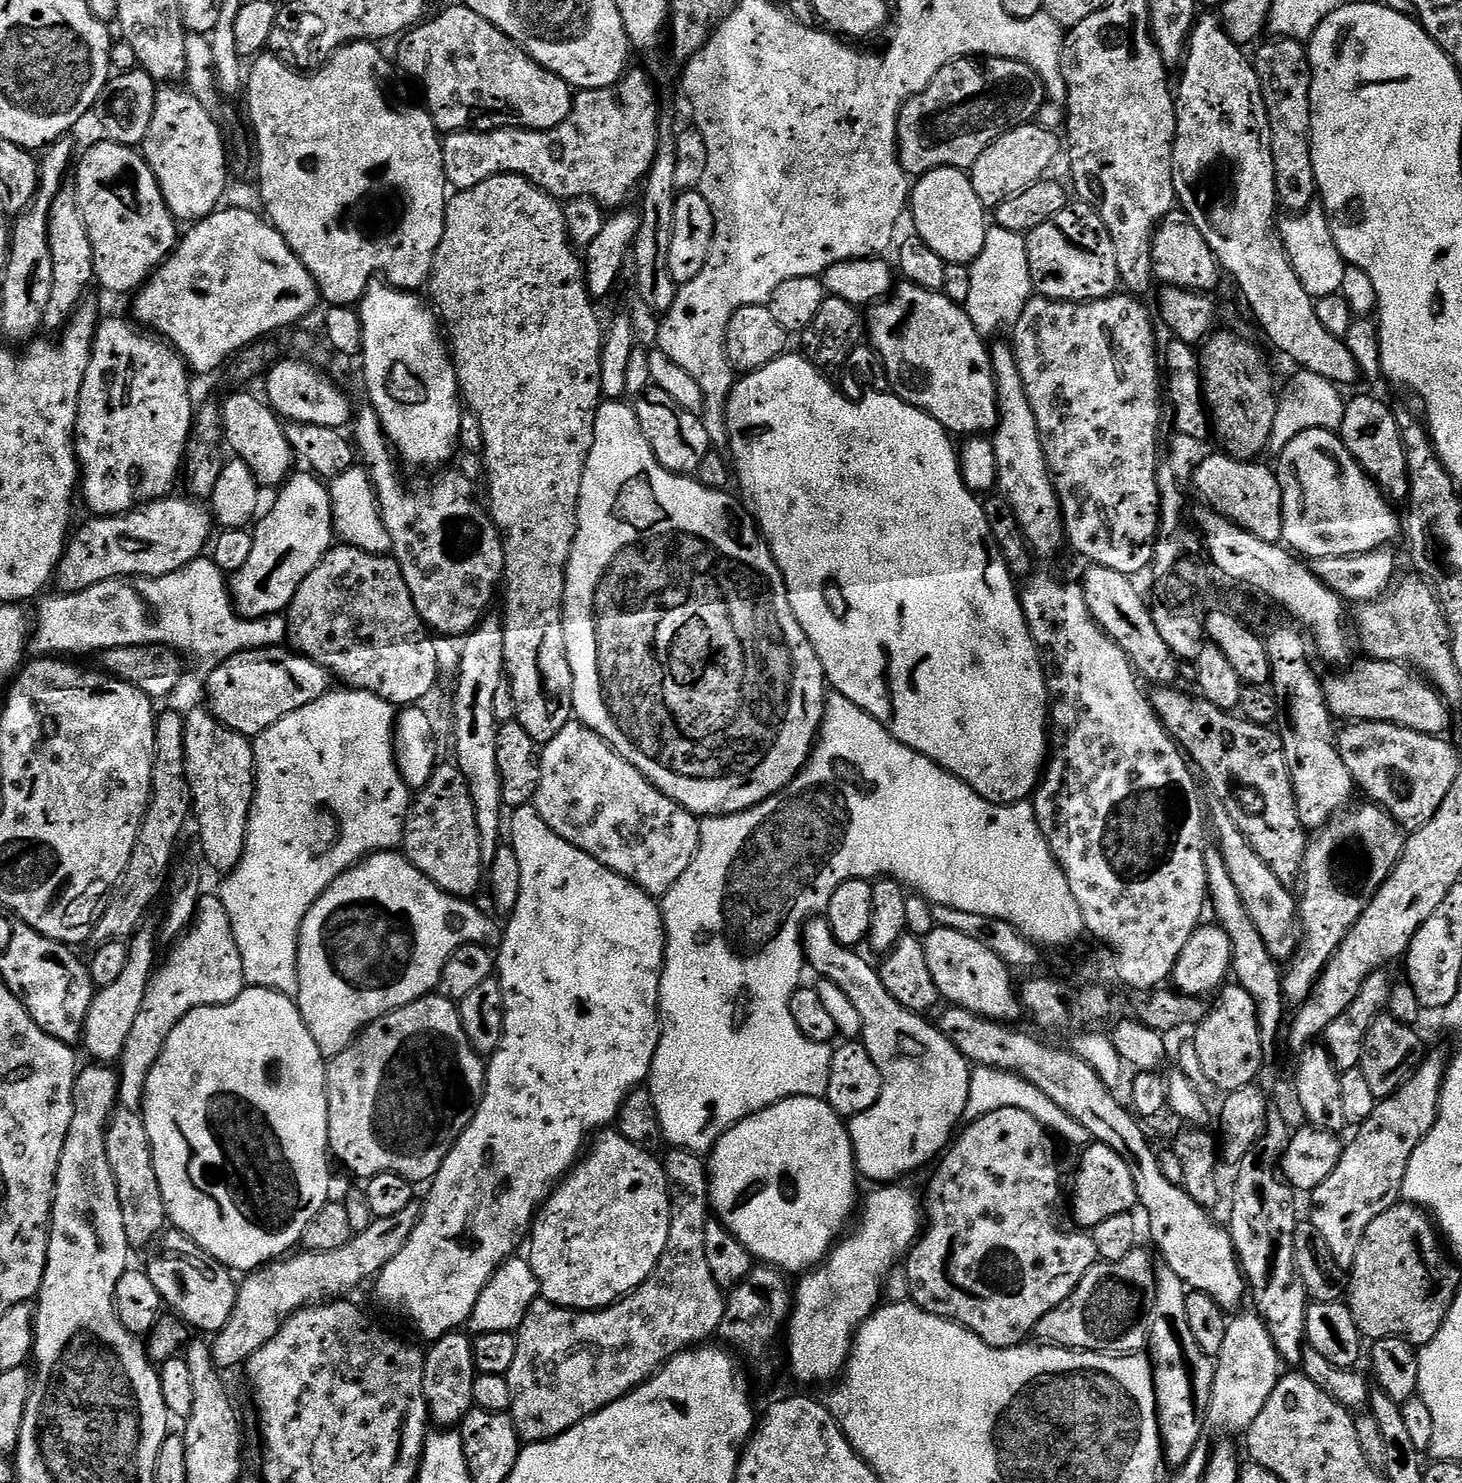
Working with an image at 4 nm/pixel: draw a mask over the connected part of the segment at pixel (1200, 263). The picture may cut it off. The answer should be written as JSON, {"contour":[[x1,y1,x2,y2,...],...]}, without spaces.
{"contour":[[1182,210,1168,212,1156,228,1156,236,1152,239,1152,265,1156,271,1155,279,1161,285,1182,288,1185,292,1212,294,1220,284,1220,276,1222,280,1222,269,1206,238,1202,238,1202,230,1198,230]]}

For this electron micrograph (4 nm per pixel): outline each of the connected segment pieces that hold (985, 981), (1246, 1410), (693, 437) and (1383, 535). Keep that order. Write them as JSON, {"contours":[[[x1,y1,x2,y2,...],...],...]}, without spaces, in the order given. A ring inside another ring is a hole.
{"contours":[[[937,927,929,936,923,937,923,941,930,974,934,974,940,995,949,1005,965,1008,975,1016,984,1016,993,1022,1008,1021,1021,1015,1022,1005,1017,989,1012,989,1013,973,998,954,986,950,982,942,966,938,966,934,945,928]],[[1259,1314,1251,1315,1229,1319,1222,1350,1214,1358,1216,1373,1206,1421,1211,1431,1213,1428,1216,1432,1247,1433,1254,1418,1262,1414,1266,1398,1274,1394,1274,1386,1280,1381,1282,1361,1270,1338,1270,1330]],[[649,386,641,396,635,397,634,407,642,434,662,467,667,472,695,474,710,450,703,419,684,410,665,390,655,386]],[[1306,430,1278,453,1277,460,1280,461,1274,464,1274,471,1282,486,1283,543,1293,553,1312,560,1331,556,1357,556,1387,549,1391,540,1401,539,1401,517,1392,513,1393,505,1388,497,1360,469,1360,463,1352,457,1336,432]]]}

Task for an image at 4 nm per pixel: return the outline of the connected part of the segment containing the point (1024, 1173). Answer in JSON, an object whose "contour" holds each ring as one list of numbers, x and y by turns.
{"contour":[[1003,1108,977,1116,971,1123,972,1125,964,1133,961,1131,951,1141,950,1147,935,1165,937,1168,932,1176,932,1185,928,1188,928,1200,926,1196,926,1203,922,1208,923,1215,926,1217,926,1227,918,1243,906,1257,908,1288,912,1291,910,1300,923,1312,961,1324,963,1328,967,1328,978,1338,982,1338,982,1342,986,1342,991,1348,1014,1348,1023,1345,1027,1341,1024,1339,1033,1335,1037,1322,1043,1316,1050,1314,1050,1310,1054,1310,1062,1302,1066,1302,1066,1298,1075,1290,1078,1282,1082,1282,1085,1274,1098,1263,1098,1257,1091,1235,1080,1230,1067,1232,1066,1229,1060,1228,1060,1220,1056,1217,1056,1207,1060,1204,1060,1168,1056,1165,1055,1154,1052,1153,1053,1137,1048,1129,1038,1122,1038,1118,1030,1118,1026,1110]]}

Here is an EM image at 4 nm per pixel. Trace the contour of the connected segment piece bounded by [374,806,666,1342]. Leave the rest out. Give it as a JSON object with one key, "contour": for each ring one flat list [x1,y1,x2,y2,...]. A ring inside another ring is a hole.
{"contour":[[535,807,517,808,510,816,510,847,518,854,518,866,522,866,522,890,518,894,518,906,507,917,508,929,503,929,498,952,498,979,504,995,504,1033,502,1042,496,1052,491,1053,486,1064,486,1083,484,1094,479,1101,470,1126,458,1138,456,1145,450,1150,448,1157,442,1162,438,1174,430,1182,432,1188,428,1192,428,1202,424,1202,420,1221,412,1231,406,1246,375,1277,376,1296,392,1312,412,1320,416,1332,425,1336,428,1342,435,1342,447,1332,455,1332,467,1325,472,1316,474,1306,478,1302,478,1294,487,1282,507,1260,517,1255,516,1247,529,1239,532,1221,540,1211,545,1200,552,1195,553,1188,576,1167,585,1151,584,1139,588,1135,599,1133,609,1126,615,1125,620,1115,620,1108,635,1088,641,1087,652,1074,654,1054,660,1041,660,979,664,973,664,913,661,905,624,876,614,870,602,866,590,854,578,850,570,842,566,842,537,814]]}

